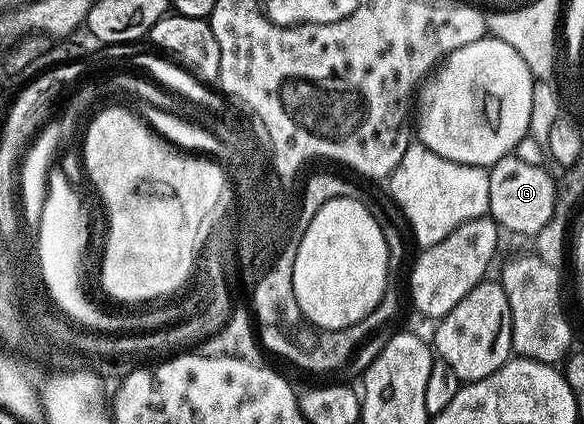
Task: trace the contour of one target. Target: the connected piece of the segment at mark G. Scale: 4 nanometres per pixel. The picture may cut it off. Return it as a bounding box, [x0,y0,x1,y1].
[488,155,557,239]

